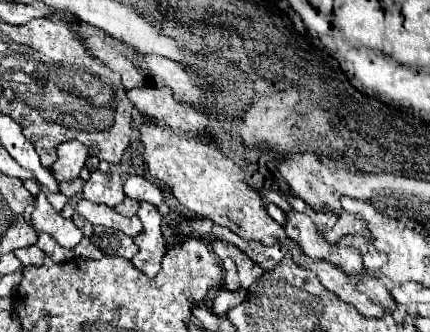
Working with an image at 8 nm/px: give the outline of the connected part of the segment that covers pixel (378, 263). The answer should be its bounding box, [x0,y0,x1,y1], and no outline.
[363,244,387,270]

